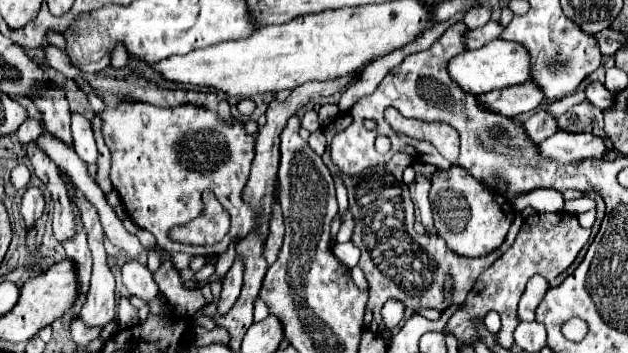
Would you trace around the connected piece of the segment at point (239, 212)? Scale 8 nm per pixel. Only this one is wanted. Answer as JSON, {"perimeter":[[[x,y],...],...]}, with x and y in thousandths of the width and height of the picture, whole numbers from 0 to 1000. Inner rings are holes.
{"perimeter":[[[199,292],[186,309],[167,309],[164,314],[164,388],[170,416],[180,433],[180,473],[177,473],[177,518],[183,524],[189,558],[196,564],[196,581],[202,592],[202,609],[225,643],[247,666],[253,700],[263,700],[266,711],[295,711],[307,717],[307,694],[288,694],[269,671],[272,649],[301,632],[311,620],[320,592],[320,547],[336,530],[346,558],[355,547],[355,586],[368,609],[368,649],[358,666],[355,683],[342,694],[314,694],[314,722],[349,722],[361,705],[371,671],[384,666],[390,671],[393,654],[406,637],[406,598],[400,598],[384,569],[384,530],[390,524],[390,507],[396,496],[396,462],[403,456],[403,388],[390,377],[387,343],[374,343],[371,354],[361,343],[352,343],[342,314],[333,314],[326,303],[314,297],[285,297],[279,309],[272,303],[247,303],[240,292]]]}

